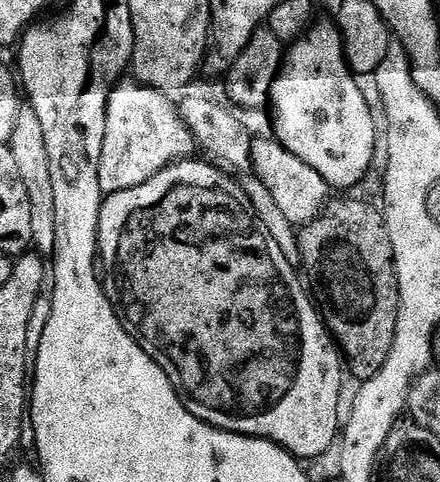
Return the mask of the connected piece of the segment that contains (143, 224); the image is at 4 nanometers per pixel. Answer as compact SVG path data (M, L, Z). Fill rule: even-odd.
M186 159L183 161L174 161L173 164L167 166L163 171L159 171L154 177L147 179L147 183L139 183L139 187L131 187L127 191L108 194L102 200L99 227L97 228L97 243L99 246L99 257L103 262L103 284L109 294L109 300L113 302L113 310L117 313L118 319L121 320L127 332L137 340L139 347L143 347L143 351L147 351L147 355L151 355L151 359L155 359L155 363L159 363L159 367L163 367L167 379L171 379L175 391L181 396L182 403L187 407L187 411L191 411L191 415L195 415L200 421L207 422L208 425L213 425L216 429L225 429L228 433L242 433L245 437L260 437L267 441L274 441L282 449L285 449L298 459L312 459L323 455L323 451L327 451L327 447L334 445L339 437L339 418L343 413L343 409L340 409L341 369L343 373L342 354L339 352L338 346L335 344L334 338L331 336L326 322L319 312L318 306L316 309L313 306L312 299L305 294L305 289L301 286L300 279L297 278L298 270L285 258L283 251L279 251L279 243L275 243L275 239L271 239L271 231L267 231L267 227L263 227L263 219L257 217L256 211L253 210L253 205L248 199L242 196L243 190L240 184L236 180L232 181L224 173L224 171L226 172L224 168L221 168L222 170L216 169L215 166L208 165L205 161L197 160Z

